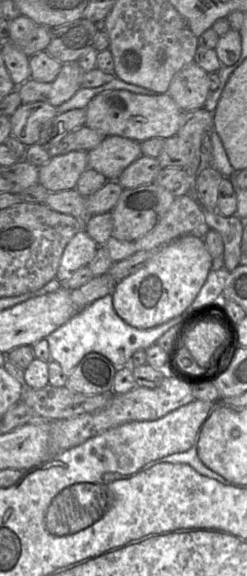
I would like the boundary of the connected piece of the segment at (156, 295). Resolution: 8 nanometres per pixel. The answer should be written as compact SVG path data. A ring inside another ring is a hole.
M186 234L164 245L145 267L118 282L113 292L116 313L137 329L154 328L181 315L206 282L212 259L200 235Z

